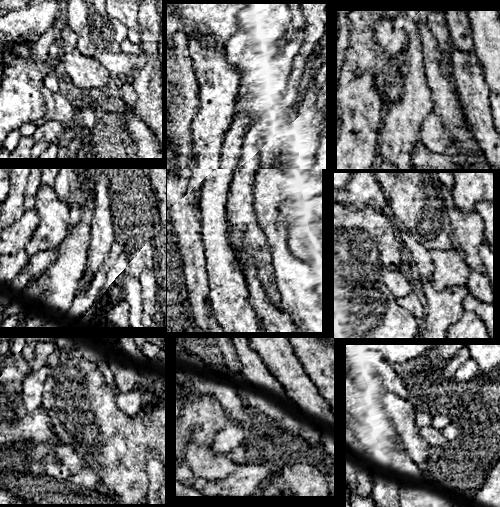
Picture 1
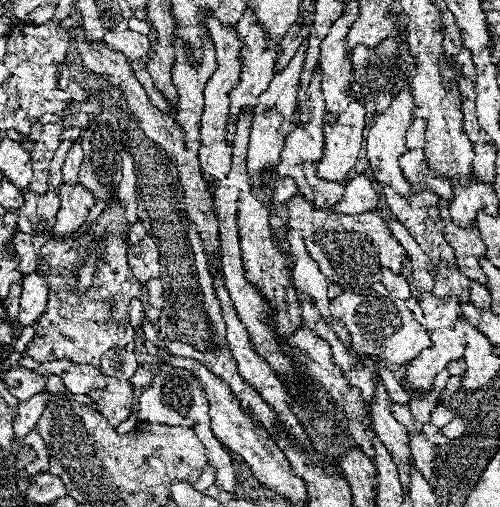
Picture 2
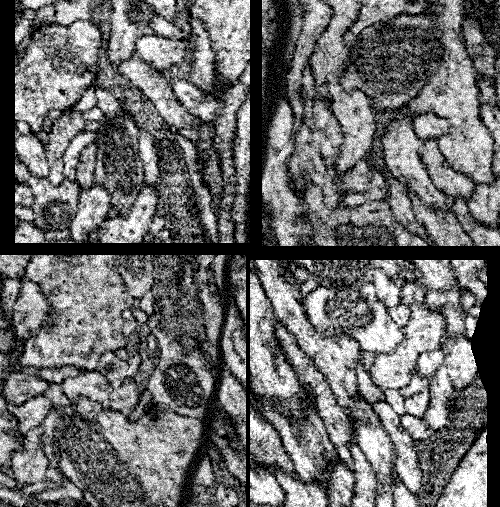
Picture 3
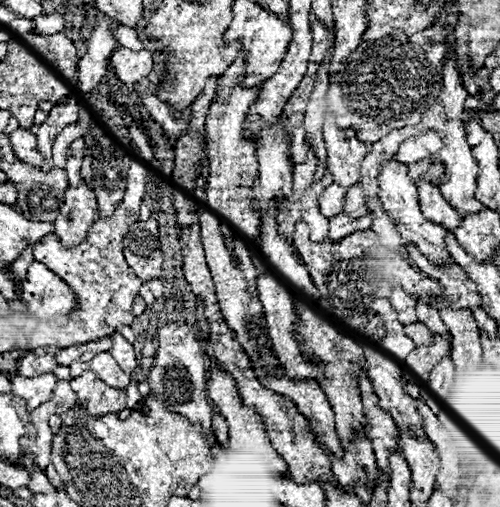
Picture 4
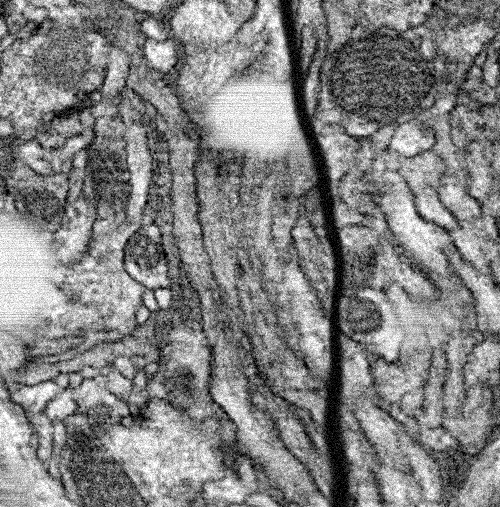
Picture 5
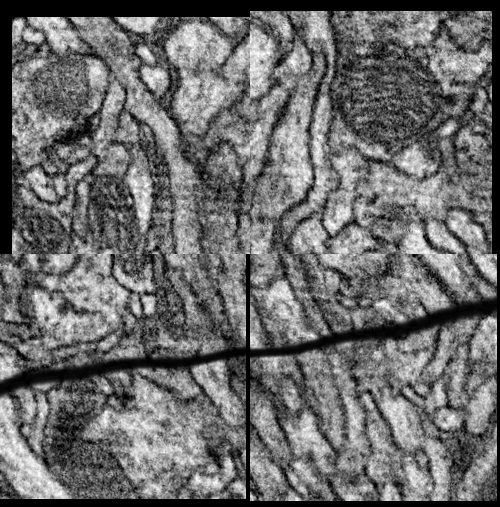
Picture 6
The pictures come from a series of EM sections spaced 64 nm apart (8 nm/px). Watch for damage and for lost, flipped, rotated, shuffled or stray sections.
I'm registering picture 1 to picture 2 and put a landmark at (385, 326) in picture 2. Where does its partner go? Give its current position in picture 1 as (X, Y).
(372, 318)

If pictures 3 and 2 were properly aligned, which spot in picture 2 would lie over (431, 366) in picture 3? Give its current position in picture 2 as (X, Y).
(458, 375)

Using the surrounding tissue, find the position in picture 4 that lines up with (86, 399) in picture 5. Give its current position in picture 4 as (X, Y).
(86, 392)

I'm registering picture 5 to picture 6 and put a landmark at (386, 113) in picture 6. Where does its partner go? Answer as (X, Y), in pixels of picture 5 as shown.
(378, 93)

